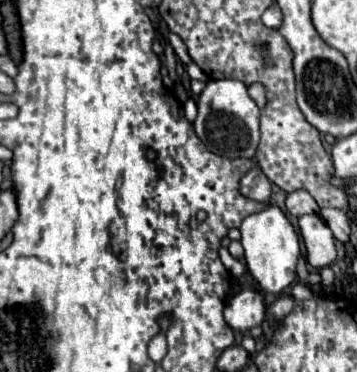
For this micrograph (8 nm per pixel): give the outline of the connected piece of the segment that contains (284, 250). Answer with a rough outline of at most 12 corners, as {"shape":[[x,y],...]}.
{"shape":[[269,204],[241,224],[257,288],[279,296],[297,280],[299,236]]}

